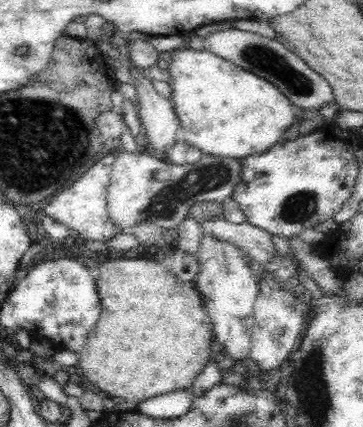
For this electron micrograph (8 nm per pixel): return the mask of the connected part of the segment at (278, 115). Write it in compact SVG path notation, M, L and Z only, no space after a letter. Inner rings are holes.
M186 45L176 49L169 61L168 72L174 81L172 104L183 130L183 141L207 156L242 160L265 153L282 141L285 131L296 122L294 105L278 87L207 50L194 50Z

